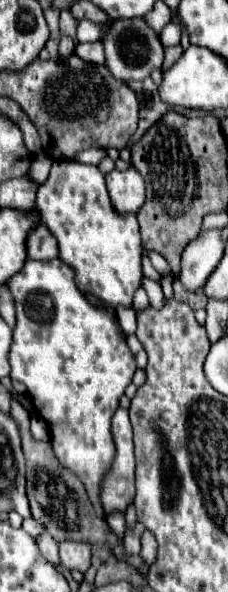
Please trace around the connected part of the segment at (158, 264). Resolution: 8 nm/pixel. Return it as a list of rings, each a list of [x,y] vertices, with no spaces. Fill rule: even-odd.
[[[150,250],[147,252],[147,255],[149,259],[152,262],[152,265],[154,268],[161,274],[171,274],[173,275],[173,272],[171,270],[171,267],[169,264],[166,262],[166,260],[157,252]]]

